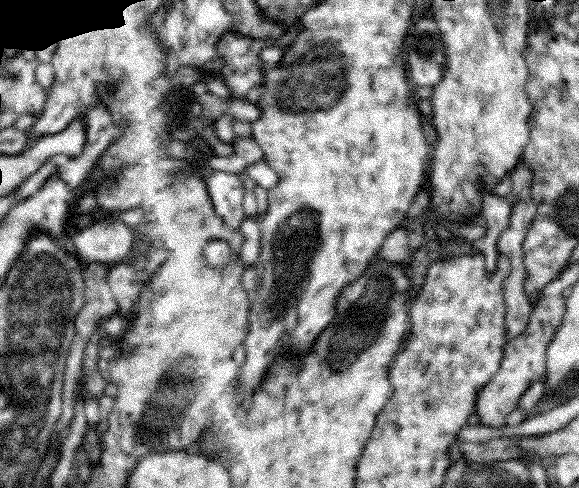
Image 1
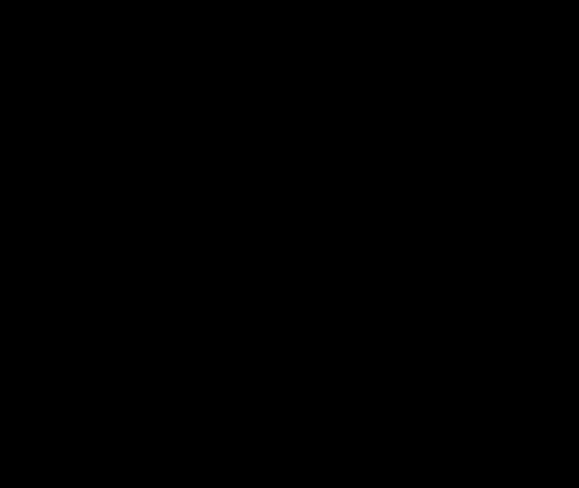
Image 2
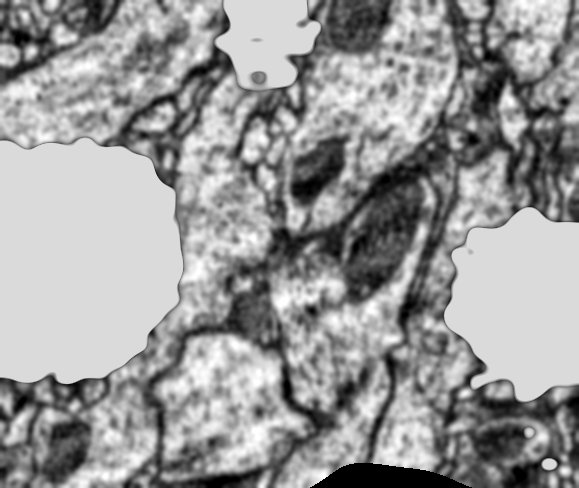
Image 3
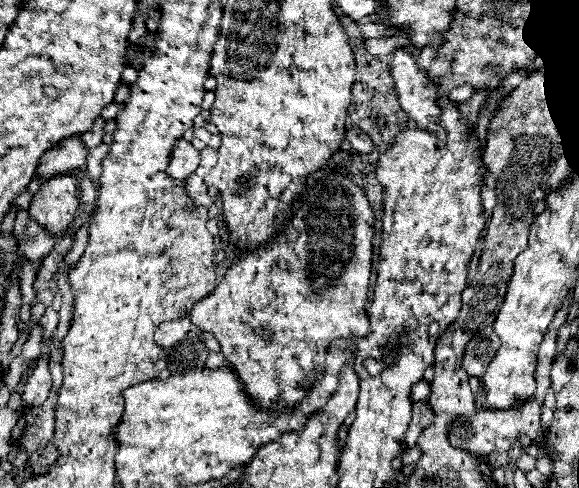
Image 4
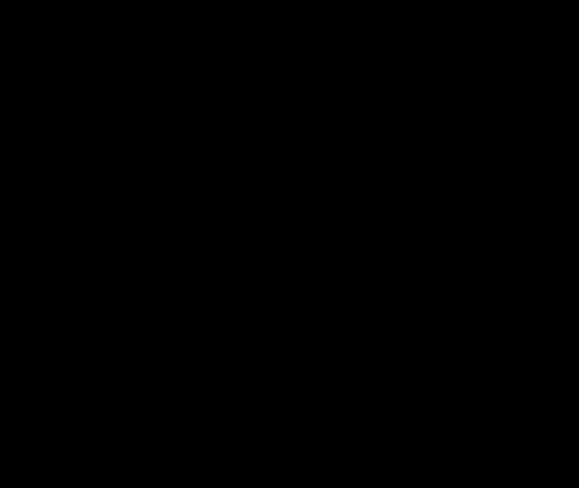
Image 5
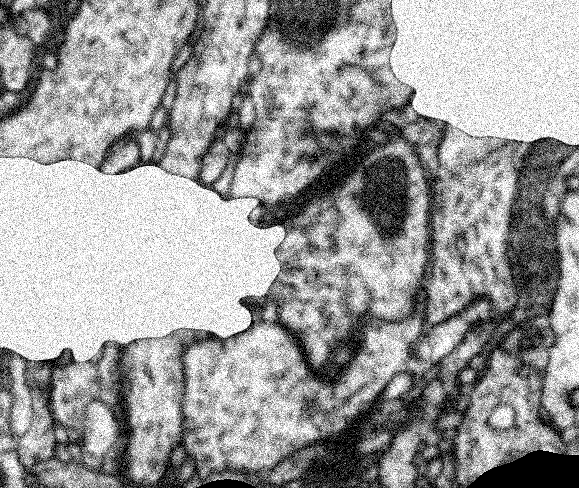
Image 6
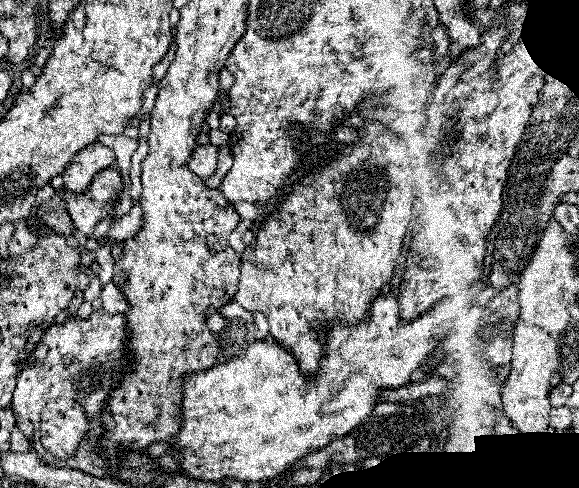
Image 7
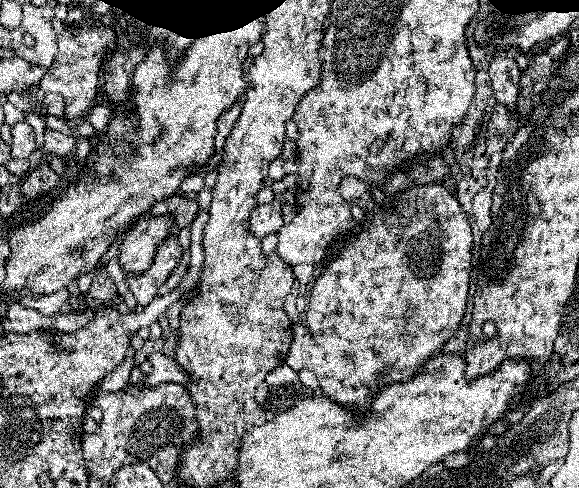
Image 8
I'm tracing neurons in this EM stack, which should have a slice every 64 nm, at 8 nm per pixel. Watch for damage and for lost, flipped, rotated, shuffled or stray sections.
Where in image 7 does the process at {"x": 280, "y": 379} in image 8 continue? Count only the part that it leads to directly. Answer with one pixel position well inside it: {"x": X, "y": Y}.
{"x": 233, "y": 310}

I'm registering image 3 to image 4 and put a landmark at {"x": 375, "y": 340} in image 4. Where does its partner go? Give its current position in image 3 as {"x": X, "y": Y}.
{"x": 409, "y": 345}

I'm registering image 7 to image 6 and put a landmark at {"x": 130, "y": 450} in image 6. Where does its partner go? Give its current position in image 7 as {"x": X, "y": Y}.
{"x": 92, "y": 445}

